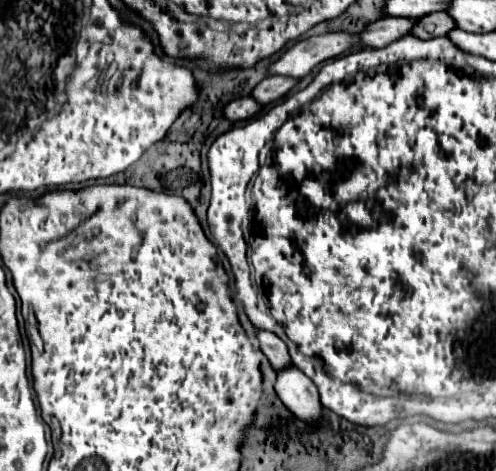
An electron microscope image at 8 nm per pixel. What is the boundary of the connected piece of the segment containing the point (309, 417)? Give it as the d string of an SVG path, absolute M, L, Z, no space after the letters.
M288 365L276 373L274 389L282 403L298 417L308 423L320 421L320 397L312 379L306 377L296 365Z

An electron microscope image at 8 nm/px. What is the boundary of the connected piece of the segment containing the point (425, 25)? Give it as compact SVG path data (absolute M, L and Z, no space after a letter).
M428 13L414 23L410 35L418 39L432 39L446 35L450 29L454 27L452 27L452 19L448 19L448 13Z

